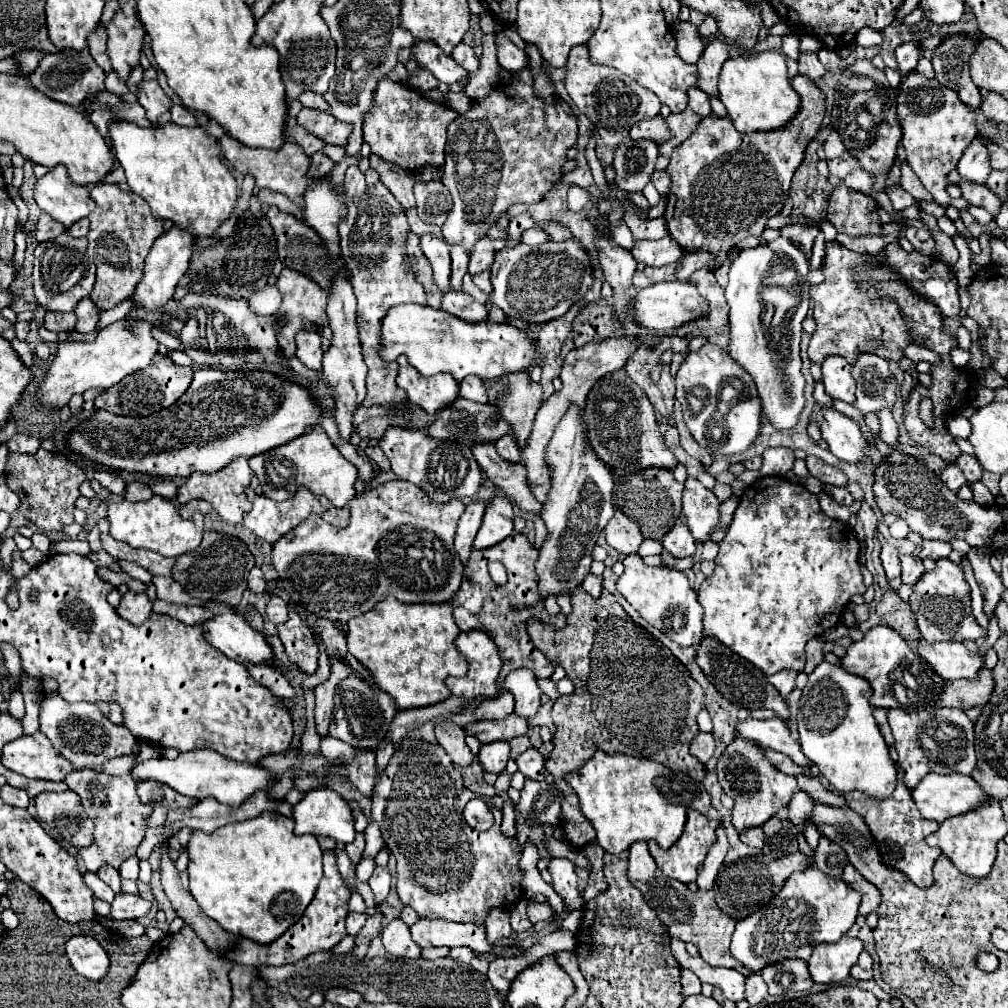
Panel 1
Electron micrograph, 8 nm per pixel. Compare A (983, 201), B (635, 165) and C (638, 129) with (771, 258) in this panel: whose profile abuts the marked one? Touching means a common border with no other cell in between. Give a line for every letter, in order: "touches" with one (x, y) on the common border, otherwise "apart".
A: apart
B: apart
C: apart

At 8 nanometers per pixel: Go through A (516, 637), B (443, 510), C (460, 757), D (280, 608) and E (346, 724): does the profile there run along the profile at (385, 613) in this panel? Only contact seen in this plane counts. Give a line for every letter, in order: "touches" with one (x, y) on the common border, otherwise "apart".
A: touches (454, 617)
B: touches (398, 600)
C: apart
D: apart
E: touches (389, 695)

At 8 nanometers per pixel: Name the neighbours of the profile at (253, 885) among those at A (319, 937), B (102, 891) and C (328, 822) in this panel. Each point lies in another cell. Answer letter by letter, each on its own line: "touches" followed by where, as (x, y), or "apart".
A: touches (298, 919)
B: apart
C: touches (300, 835)

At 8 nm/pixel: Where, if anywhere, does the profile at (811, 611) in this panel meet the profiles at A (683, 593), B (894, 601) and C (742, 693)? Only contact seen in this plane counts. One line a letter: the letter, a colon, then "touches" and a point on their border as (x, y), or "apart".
A: touches (702, 615)
B: apart
C: touches (737, 653)

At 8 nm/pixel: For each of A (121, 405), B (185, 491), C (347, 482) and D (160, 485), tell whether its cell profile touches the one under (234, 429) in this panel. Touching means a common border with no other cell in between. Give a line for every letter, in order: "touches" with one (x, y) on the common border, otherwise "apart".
A: touches (152, 413)
B: touches (218, 469)
C: touches (284, 444)
D: touches (164, 478)

